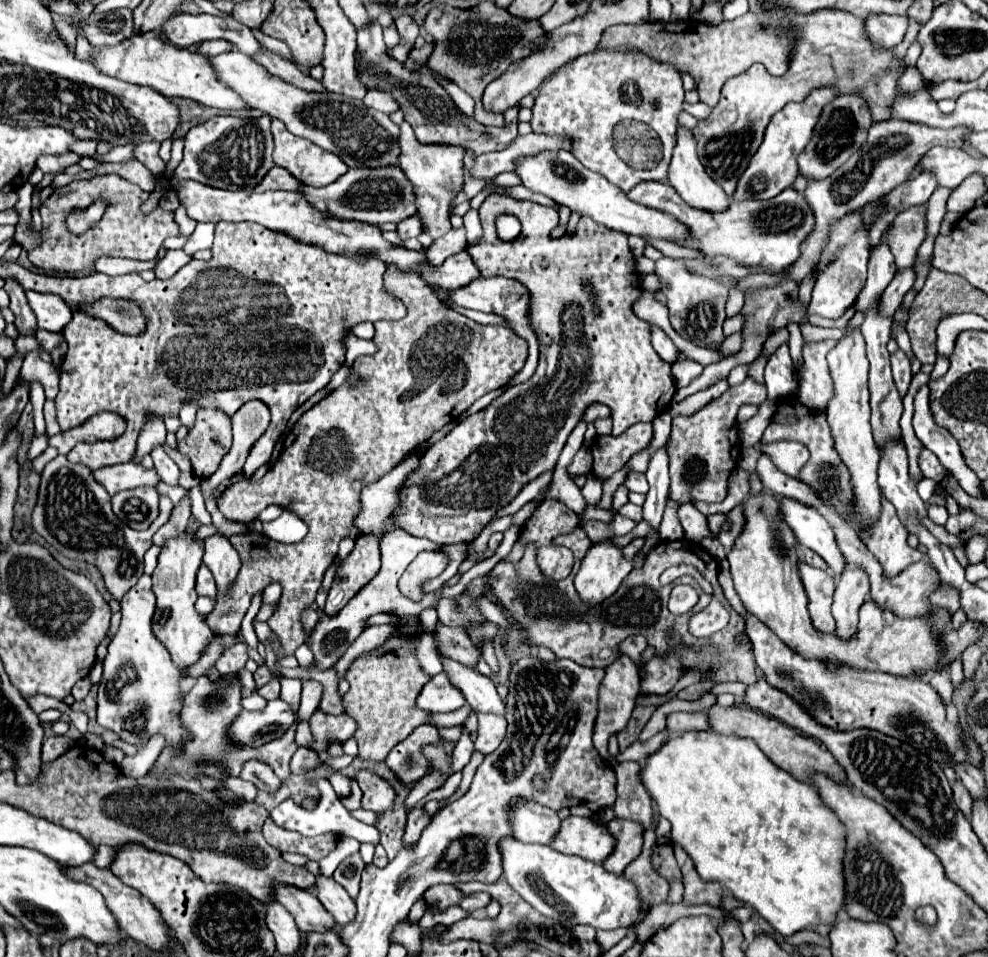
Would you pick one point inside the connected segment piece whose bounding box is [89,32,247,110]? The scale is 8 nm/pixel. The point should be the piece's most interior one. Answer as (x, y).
(147, 59)

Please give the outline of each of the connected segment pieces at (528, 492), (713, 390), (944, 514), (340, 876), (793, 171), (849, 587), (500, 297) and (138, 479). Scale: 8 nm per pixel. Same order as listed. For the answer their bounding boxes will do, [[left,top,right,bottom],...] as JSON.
[[497,472,551,518],[667,378,729,416],[929,506,949,526],[333,854,365,898],[733,86,839,200],[833,564,869,638],[447,276,539,390],[93,462,159,496]]

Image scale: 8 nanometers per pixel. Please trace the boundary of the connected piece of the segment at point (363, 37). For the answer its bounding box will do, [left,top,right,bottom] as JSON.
[357,22,520,156]

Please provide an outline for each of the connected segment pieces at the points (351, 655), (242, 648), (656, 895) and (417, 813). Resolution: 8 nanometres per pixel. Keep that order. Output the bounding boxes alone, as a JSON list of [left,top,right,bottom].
[[336,624,393,680],[215,642,247,674],[623,824,669,910],[403,806,431,846]]

